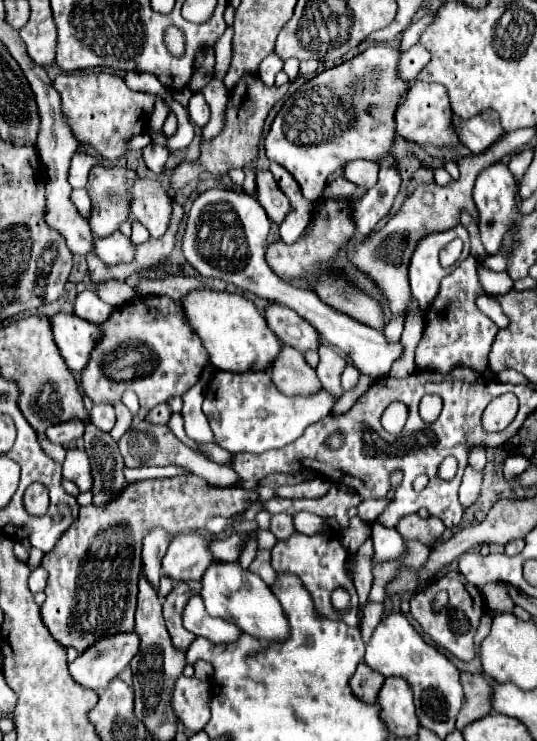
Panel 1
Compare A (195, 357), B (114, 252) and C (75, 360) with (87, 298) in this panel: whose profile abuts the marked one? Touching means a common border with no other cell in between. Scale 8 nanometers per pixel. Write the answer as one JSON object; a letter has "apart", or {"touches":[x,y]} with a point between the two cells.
{"A":{"touches":[107,317]},"B":"apart","C":{"touches":[84,318]}}

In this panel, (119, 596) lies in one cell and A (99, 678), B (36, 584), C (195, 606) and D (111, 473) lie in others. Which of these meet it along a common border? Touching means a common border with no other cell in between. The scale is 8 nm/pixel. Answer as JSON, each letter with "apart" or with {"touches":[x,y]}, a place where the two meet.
{"A":{"touches":[105,635]},"B":{"touches":[47,576]},"C":"apart","D":{"touches":[111,501]}}

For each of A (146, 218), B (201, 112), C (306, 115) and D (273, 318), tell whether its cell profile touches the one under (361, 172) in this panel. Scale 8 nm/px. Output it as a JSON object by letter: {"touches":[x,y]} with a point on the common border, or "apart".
{"A":"apart","B":"apart","C":{"touches":[367,158]},"D":"apart"}

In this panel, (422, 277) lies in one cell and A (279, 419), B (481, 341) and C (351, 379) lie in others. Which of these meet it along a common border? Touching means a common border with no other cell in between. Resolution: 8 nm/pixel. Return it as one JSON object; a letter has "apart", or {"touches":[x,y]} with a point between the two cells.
{"A":"apart","B":{"touches":[439,287]},"C":"apart"}

